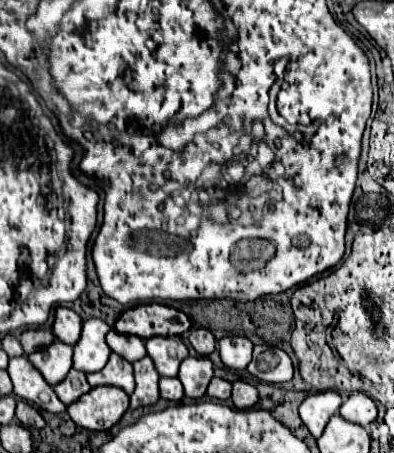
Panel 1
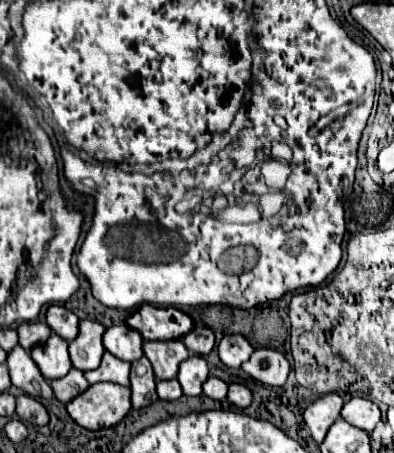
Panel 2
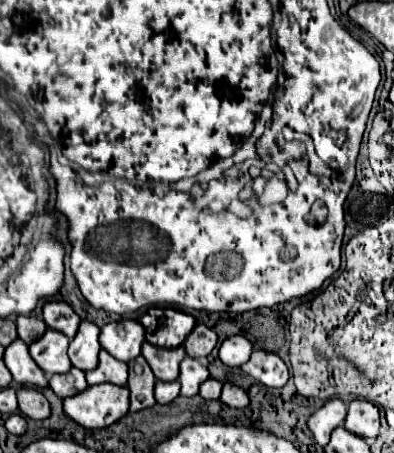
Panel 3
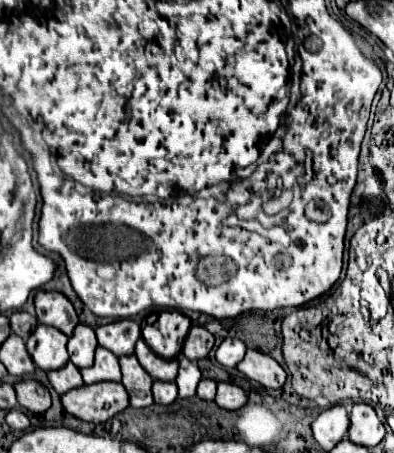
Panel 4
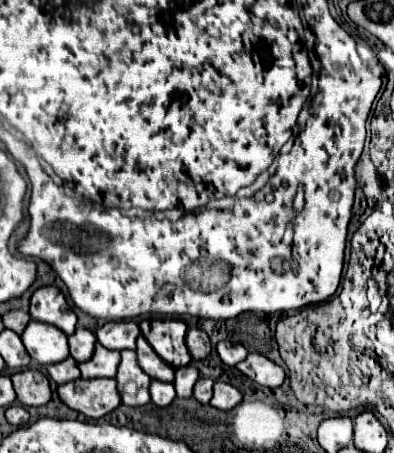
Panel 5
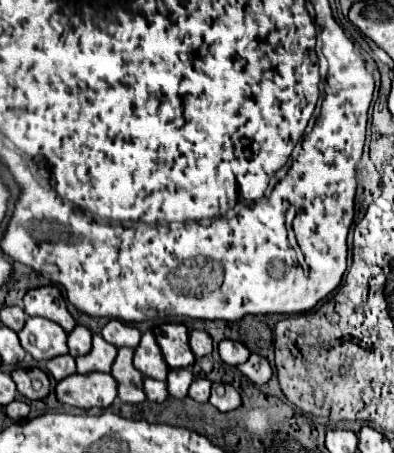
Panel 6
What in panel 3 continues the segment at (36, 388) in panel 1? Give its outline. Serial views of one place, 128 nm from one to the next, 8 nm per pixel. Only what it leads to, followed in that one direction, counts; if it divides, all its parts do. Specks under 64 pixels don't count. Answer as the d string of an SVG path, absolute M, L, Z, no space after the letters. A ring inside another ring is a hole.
M16 338L4 352L4 362L6 362L6 368L10 370L12 378L20 384L30 384L30 386L38 386L38 388L44 388L48 386L46 382L46 376L44 372L38 368L38 364L32 360L30 352L28 352L28 346Z

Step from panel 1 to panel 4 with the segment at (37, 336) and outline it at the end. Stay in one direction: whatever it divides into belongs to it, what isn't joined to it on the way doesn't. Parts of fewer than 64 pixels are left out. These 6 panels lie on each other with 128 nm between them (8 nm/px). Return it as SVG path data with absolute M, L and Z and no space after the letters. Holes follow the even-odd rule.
M14 312L10 316L10 328L12 328L12 332L18 334L20 338L24 338L24 340L30 336L30 332L36 328L36 324L38 324L36 316L32 316L28 312Z

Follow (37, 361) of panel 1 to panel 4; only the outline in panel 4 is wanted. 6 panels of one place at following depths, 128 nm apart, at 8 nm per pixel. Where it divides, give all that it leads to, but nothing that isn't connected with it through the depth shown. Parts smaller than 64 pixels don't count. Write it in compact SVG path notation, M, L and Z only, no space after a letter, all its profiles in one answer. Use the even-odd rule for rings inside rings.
M38 324L32 330L32 336L28 336L26 348L34 364L48 372L48 370L58 370L68 362L66 342L68 342L66 334L62 334L58 328Z

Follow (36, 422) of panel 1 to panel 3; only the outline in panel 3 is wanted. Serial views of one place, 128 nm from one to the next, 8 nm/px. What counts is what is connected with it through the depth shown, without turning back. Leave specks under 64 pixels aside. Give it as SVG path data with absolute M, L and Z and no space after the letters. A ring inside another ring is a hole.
M20 388L18 390L18 408L24 416L42 420L50 416L50 404L46 396L36 388Z

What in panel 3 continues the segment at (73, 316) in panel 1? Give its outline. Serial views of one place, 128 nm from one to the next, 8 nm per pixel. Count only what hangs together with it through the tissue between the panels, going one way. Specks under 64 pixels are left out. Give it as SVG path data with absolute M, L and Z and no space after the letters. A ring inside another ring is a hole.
M64 300L46 302L42 308L42 314L44 314L44 322L48 324L48 328L60 330L68 338L74 338L78 324L80 324L80 316L72 310L72 306L68 302L64 302Z

